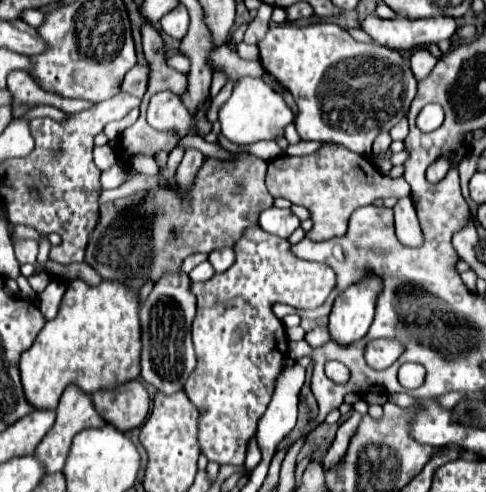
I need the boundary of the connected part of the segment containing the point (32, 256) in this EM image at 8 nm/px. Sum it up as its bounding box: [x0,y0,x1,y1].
[14,239,38,265]

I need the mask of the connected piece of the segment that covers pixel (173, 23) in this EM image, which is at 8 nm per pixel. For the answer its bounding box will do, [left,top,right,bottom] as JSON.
[160,5,188,39]

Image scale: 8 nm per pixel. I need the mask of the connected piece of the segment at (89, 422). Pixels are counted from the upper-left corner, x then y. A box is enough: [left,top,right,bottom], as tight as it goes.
[34,385,106,473]

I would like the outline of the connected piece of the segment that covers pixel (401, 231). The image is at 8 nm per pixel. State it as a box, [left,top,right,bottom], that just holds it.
[394,197,424,247]

